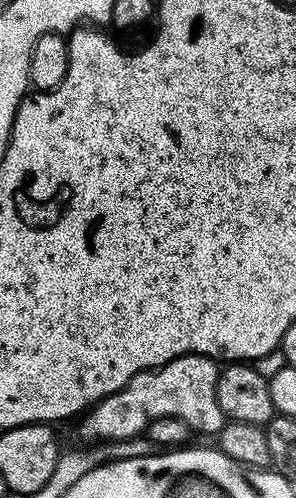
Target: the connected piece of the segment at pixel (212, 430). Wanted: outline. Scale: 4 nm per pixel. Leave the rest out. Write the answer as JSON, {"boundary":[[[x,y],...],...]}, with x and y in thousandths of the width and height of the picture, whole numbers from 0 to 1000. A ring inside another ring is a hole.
{"boundary":[[[618,713],[561,733],[520,737],[510,745],[466,749],[409,785],[392,785],[307,819],[267,843],[274,845],[270,857],[311,882],[422,890],[432,882],[476,880],[497,867],[500,855],[534,837],[601,837],[642,851],[652,867],[730,873],[757,859],[764,847],[750,821],[736,813],[736,789],[730,787],[730,767],[740,755],[733,723],[709,721],[696,713]]]}

